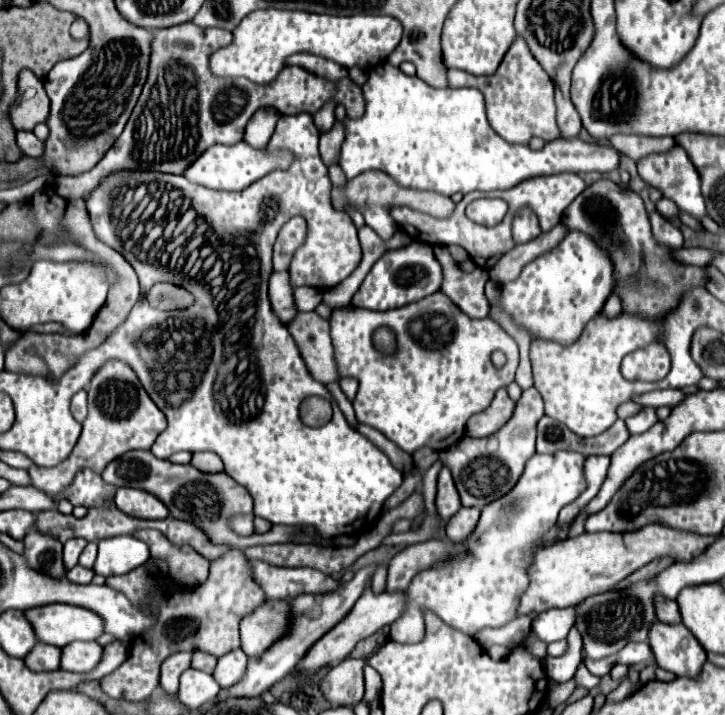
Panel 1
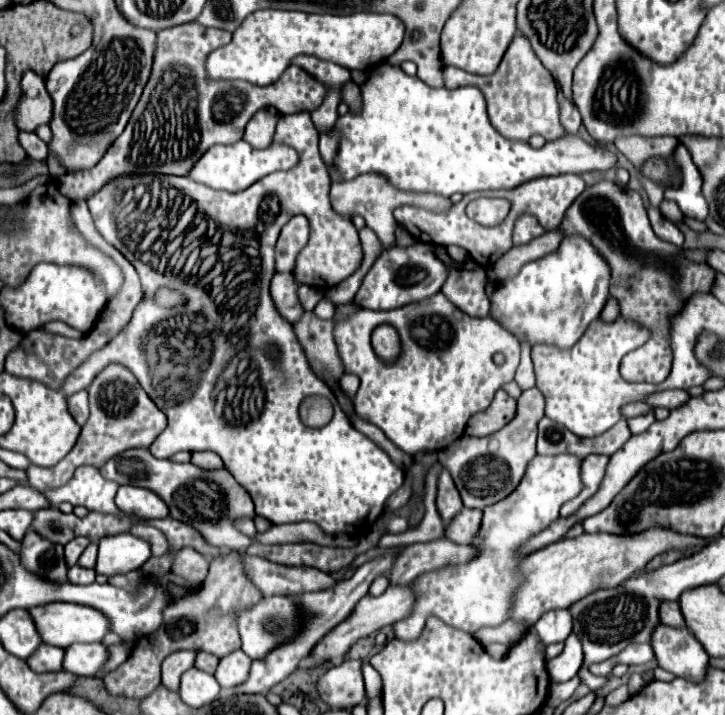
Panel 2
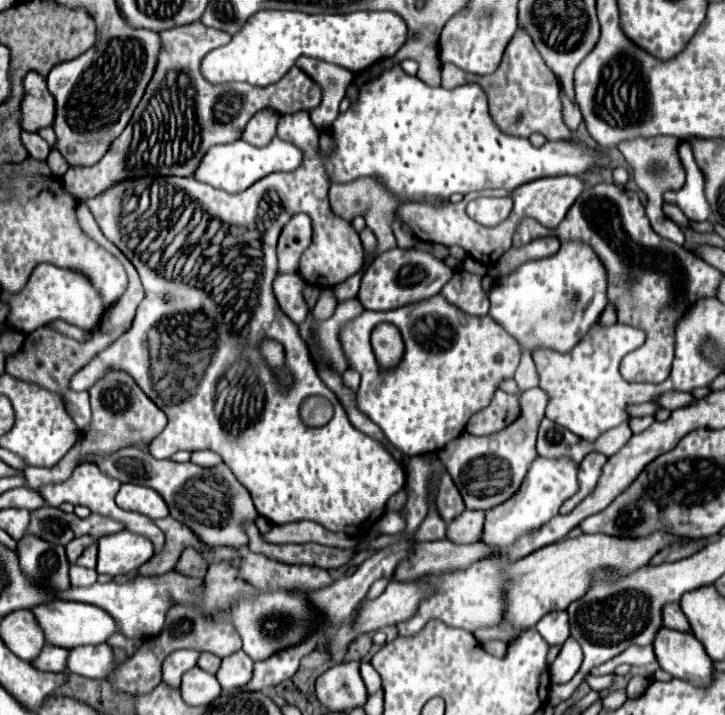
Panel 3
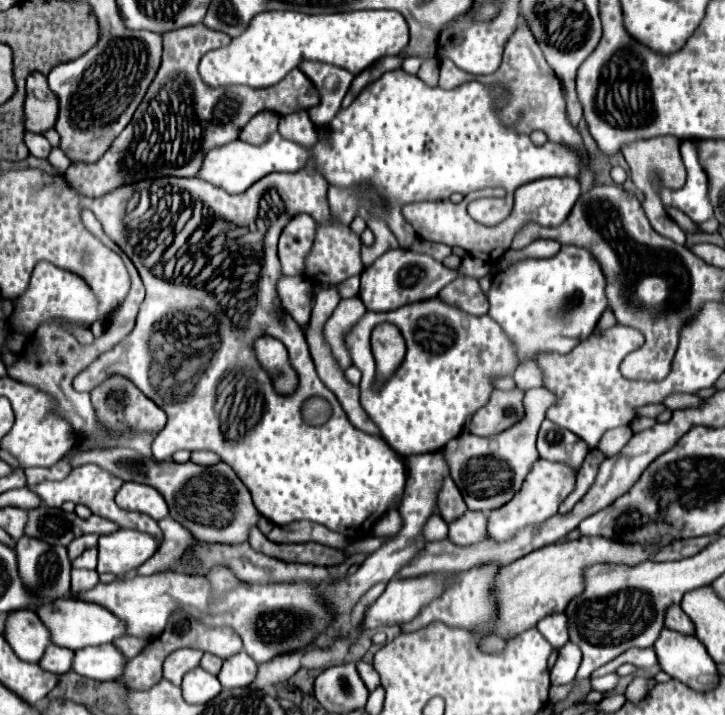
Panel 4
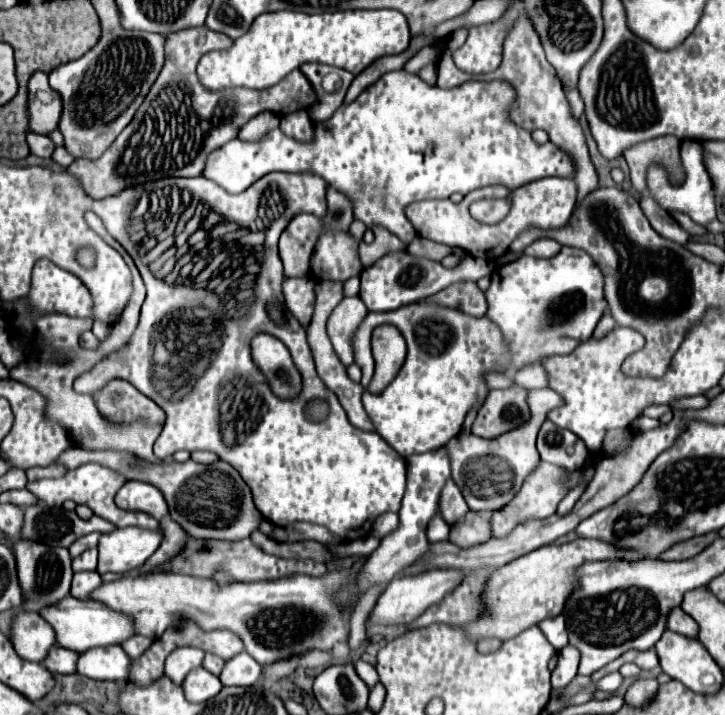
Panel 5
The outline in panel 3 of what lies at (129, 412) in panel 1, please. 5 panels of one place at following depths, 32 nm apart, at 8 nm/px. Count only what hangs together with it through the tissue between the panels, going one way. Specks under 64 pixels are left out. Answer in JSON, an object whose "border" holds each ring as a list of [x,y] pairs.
{"border":[[[106,372],[102,380],[98,380],[90,388],[90,404],[92,404],[92,428],[80,436],[80,440],[72,446],[72,450],[52,468],[24,468],[24,476],[30,488],[40,488],[46,482],[60,482],[72,474],[72,468],[80,462],[86,454],[108,454],[136,440],[152,440],[156,438],[166,426],[166,414],[136,386],[136,382],[124,372]]]}

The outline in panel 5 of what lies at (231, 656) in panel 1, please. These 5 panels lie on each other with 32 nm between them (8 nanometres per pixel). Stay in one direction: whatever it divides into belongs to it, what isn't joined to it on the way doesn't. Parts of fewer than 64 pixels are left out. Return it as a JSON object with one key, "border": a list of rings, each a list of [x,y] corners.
{"border":[[[240,652],[240,656],[234,656],[226,662],[224,672],[220,674],[220,682],[224,686],[252,686],[260,680],[260,672],[262,666],[246,652]]]}

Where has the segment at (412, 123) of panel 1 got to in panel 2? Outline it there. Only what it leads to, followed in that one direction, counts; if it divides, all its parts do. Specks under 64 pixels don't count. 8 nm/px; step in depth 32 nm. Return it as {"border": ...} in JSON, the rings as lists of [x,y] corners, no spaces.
{"border":[[[382,64],[362,84],[362,106],[358,112],[346,112],[334,124],[340,134],[338,152],[330,164],[340,174],[340,180],[354,180],[362,174],[382,174],[394,188],[414,194],[450,194],[476,190],[512,190],[528,180],[560,174],[584,174],[592,170],[608,170],[616,156],[602,146],[590,146],[578,136],[564,136],[546,142],[542,148],[532,148],[522,140],[508,140],[492,126],[486,112],[486,98],[478,86],[460,86],[456,90],[430,88],[416,76],[408,76],[400,66]]]}

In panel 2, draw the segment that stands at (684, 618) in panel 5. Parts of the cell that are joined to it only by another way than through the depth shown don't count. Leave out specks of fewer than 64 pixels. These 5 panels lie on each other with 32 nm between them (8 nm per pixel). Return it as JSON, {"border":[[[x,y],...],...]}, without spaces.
{"border":[[[678,602],[660,604],[660,622],[666,626],[672,626],[672,628],[684,628],[686,626]]]}

